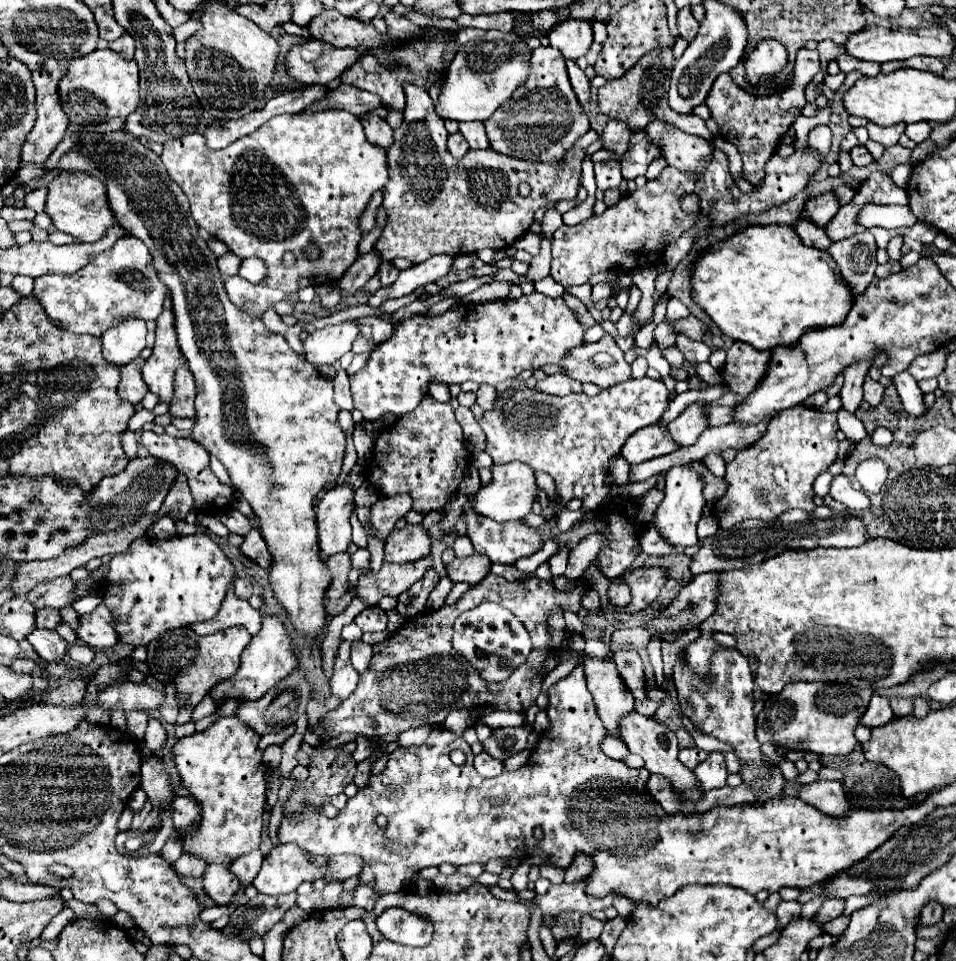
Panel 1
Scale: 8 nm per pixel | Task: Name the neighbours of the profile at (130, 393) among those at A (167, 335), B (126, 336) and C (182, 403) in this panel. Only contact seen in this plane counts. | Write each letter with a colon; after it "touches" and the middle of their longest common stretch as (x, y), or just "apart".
A: touches (143, 378)
B: touches (129, 363)
C: apart

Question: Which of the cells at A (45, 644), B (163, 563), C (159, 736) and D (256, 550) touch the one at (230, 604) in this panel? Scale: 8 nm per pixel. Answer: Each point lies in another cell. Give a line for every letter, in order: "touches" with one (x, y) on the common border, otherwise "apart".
A: apart
B: touches (215, 614)
C: apart
D: apart

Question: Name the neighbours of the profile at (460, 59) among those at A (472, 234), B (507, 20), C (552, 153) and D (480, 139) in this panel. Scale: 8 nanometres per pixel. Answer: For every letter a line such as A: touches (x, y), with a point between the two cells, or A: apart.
A: touches (436, 113)
B: touches (499, 30)
C: touches (515, 88)
D: touches (472, 120)

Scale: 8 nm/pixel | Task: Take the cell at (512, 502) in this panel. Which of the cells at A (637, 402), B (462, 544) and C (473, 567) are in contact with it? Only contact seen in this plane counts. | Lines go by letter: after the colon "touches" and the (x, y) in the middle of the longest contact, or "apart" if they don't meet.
A: touches (517, 461)
B: apart
C: apart

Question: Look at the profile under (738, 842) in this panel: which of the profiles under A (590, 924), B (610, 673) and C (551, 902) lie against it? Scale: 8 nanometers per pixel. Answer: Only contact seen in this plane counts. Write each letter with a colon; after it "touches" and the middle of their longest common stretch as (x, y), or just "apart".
A: apart
B: touches (593, 701)
C: touches (592, 895)

